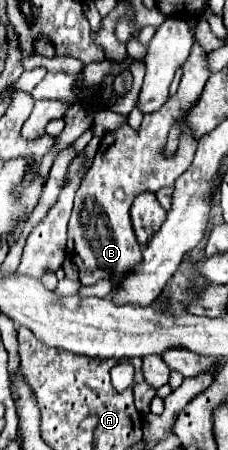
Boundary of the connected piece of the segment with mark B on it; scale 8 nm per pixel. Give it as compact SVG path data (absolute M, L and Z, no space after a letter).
M195 42L191 56L183 64L183 78L177 94L173 94L159 112L147 114L139 132L127 126L125 130L117 130L101 140L93 166L75 194L75 206L69 220L69 258L77 264L83 286L91 286L101 278L123 280L141 262L141 248L131 228L129 208L135 196L141 192L157 192L163 186L173 186L175 180L191 166L197 148L191 134L181 136L183 140L179 142L179 150L171 158L163 156L163 146L171 126L185 116L187 108L191 108L203 92L203 86L211 76L207 58L209 52Z

